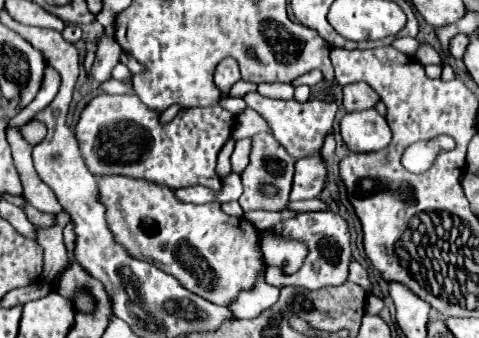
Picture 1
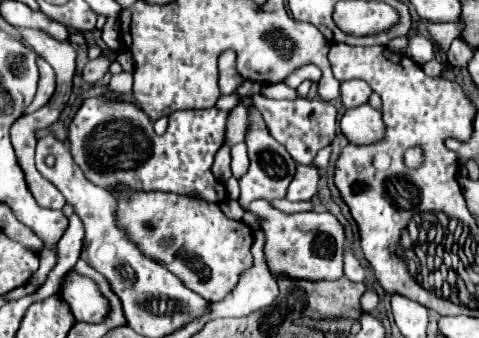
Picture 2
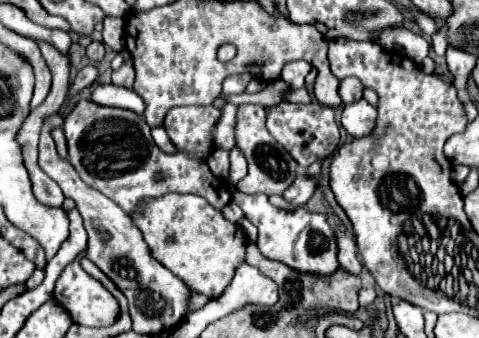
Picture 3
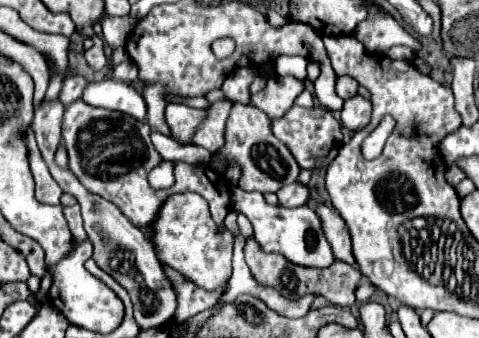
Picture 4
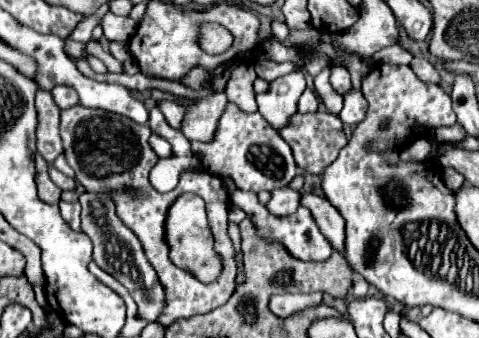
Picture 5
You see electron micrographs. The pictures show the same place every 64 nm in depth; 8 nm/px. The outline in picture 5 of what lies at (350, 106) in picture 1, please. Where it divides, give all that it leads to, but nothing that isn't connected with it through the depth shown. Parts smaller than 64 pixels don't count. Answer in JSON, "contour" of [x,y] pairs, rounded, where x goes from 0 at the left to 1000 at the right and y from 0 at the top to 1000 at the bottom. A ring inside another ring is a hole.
{"contour":[[[689,195],[689,249],[693,249],[693,260],[706,272],[706,278],[718,278],[722,272],[722,260],[731,260],[735,249],[731,249],[731,219],[727,219],[727,207],[722,201],[714,201],[714,195]]]}

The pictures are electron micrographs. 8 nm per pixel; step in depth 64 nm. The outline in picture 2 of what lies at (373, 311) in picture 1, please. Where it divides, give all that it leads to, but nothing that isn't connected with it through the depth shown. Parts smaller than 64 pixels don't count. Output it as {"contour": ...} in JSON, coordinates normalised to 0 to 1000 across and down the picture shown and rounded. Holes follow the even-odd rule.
{"contour":[[[762,840],[764,858],[752,885],[752,902],[760,923],[775,923],[783,917],[791,899],[791,876],[783,861],[770,861],[779,855],[768,855],[766,843],[779,840]]]}

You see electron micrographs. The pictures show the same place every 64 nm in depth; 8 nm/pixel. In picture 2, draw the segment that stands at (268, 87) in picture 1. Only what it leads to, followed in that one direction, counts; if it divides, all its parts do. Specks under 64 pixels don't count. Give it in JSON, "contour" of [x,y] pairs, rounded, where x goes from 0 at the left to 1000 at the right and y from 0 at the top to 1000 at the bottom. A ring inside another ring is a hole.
{"contour":[[[555,249],[547,254],[547,278],[559,290],[593,290],[593,296],[618,296],[622,272],[601,260],[597,249]]]}

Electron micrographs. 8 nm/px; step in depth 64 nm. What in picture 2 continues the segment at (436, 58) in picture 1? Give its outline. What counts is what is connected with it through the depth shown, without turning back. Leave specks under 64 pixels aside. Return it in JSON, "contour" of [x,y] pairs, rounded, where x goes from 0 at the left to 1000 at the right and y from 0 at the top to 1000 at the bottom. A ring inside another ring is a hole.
{"contour":[[[856,101],[852,107],[852,142],[848,142],[848,166],[856,178],[864,178],[868,189],[889,189],[894,178],[902,178],[910,166],[910,148],[906,148],[906,124],[898,124],[894,112],[885,107],[873,107],[873,101]]]}

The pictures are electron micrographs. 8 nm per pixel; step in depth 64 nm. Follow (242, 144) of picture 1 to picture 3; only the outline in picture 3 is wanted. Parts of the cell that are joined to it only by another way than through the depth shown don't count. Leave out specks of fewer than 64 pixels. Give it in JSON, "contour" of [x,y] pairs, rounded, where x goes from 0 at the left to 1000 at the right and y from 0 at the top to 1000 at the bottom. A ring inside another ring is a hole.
{"contour":[[[484,438],[480,444],[480,521],[476,521],[476,538],[484,550],[493,550],[509,521],[514,521],[514,467],[505,462],[505,450],[497,438]]]}

